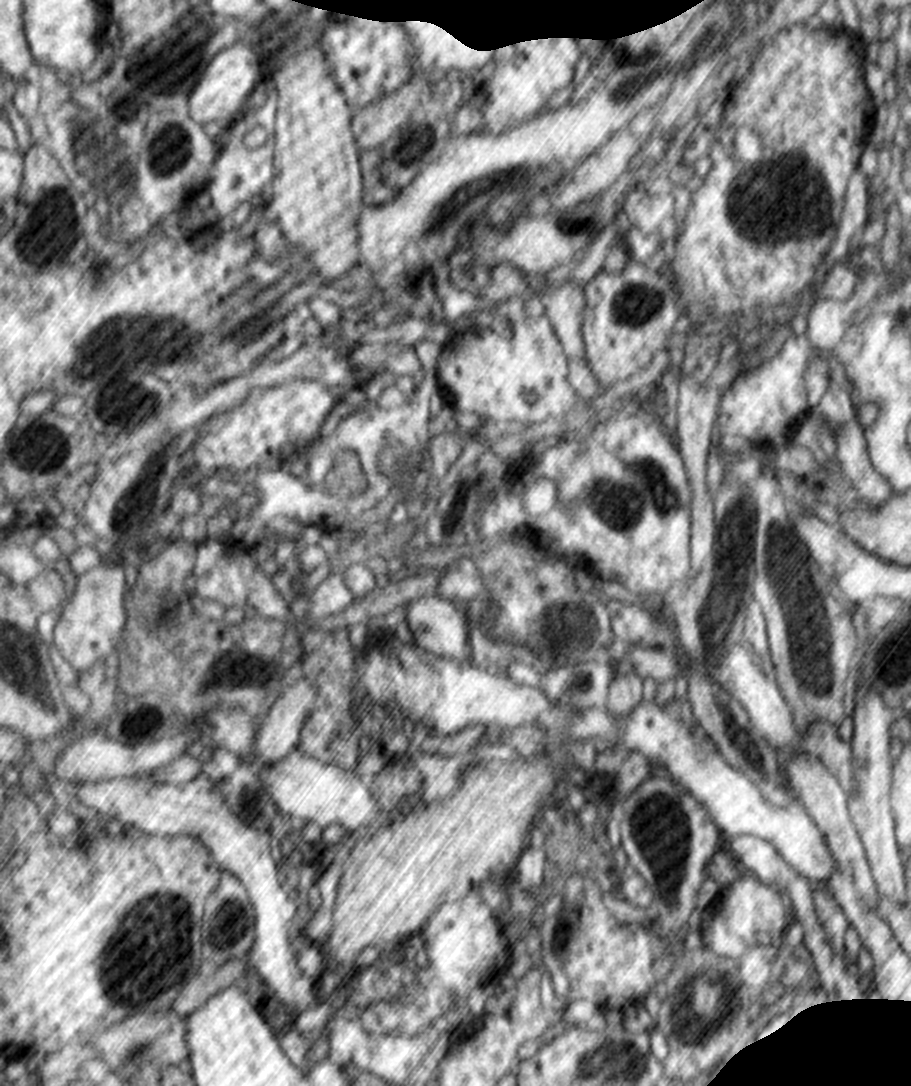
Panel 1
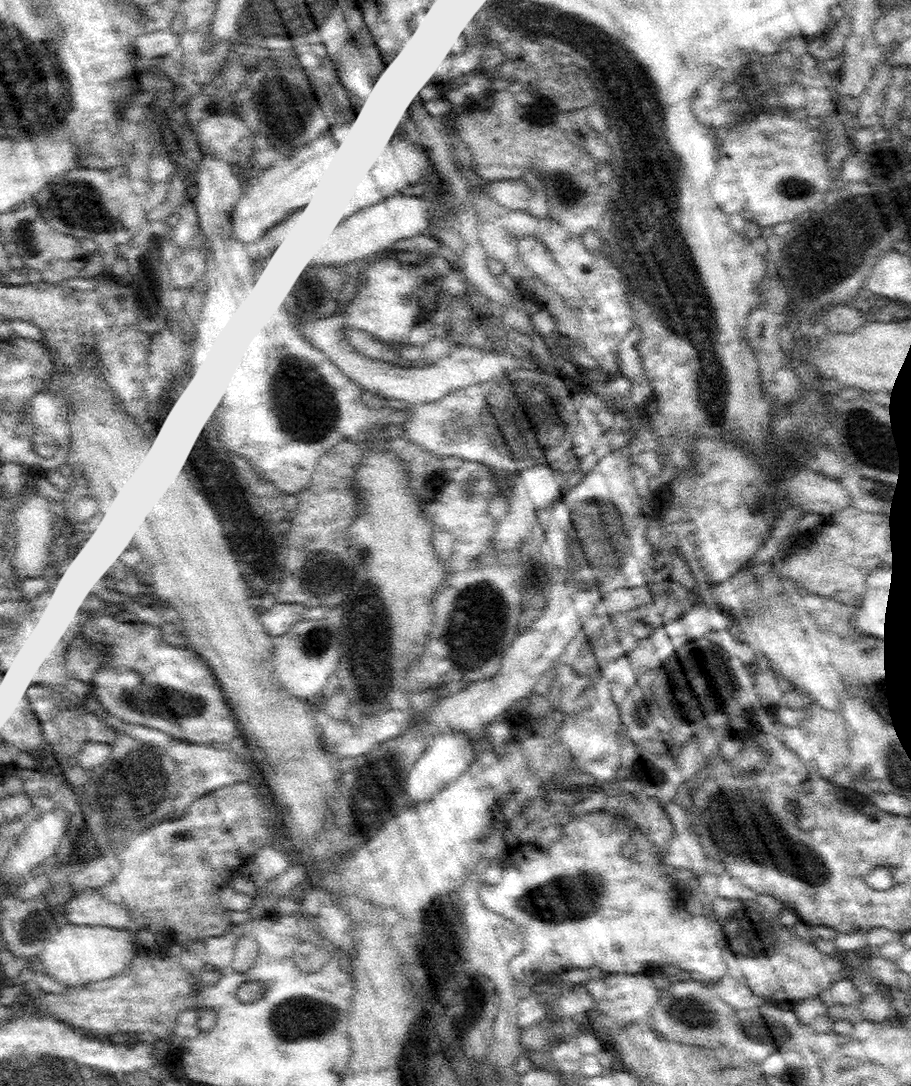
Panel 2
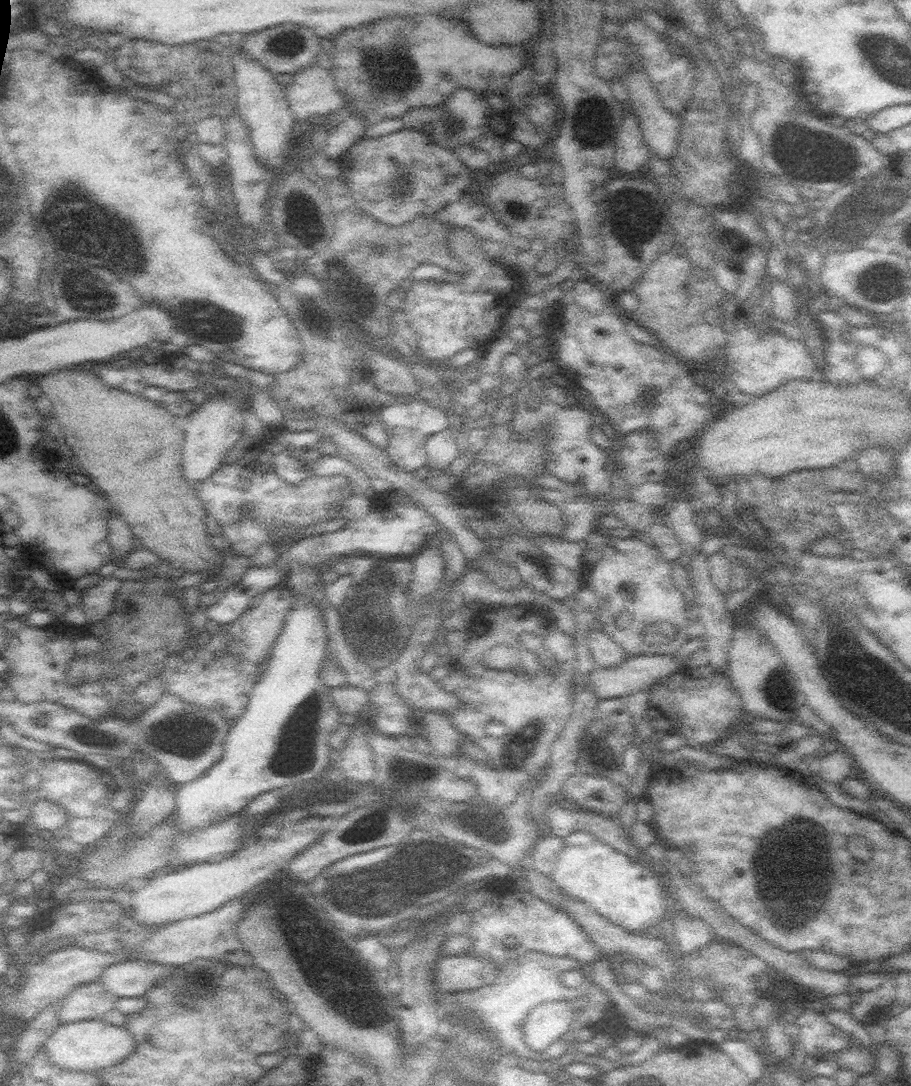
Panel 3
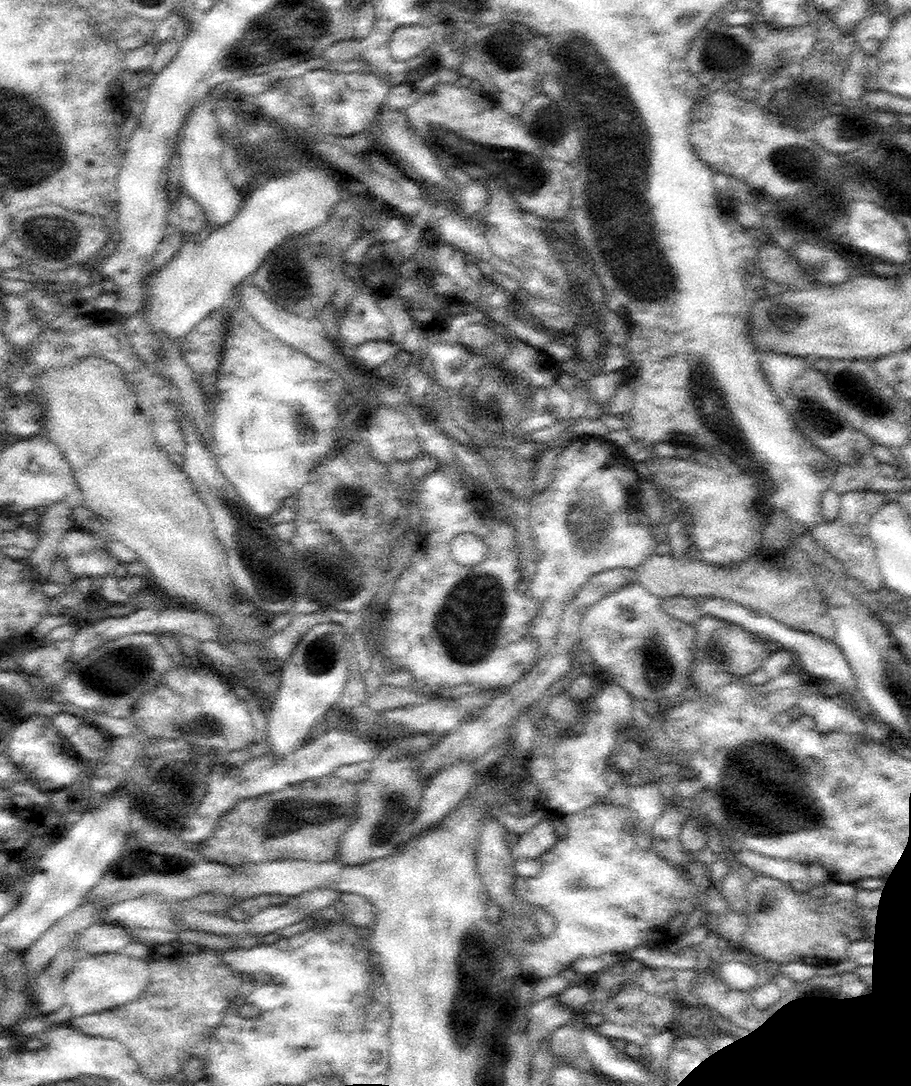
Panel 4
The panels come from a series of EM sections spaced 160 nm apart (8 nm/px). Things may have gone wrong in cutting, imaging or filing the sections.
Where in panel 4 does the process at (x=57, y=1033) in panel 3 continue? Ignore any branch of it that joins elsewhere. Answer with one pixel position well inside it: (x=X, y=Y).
(x=98, y=984)

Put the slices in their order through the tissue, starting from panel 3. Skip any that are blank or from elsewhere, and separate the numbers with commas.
3, 1, 4, 2

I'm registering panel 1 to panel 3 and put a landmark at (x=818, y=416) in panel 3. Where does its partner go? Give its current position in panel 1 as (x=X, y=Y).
(x=314, y=202)

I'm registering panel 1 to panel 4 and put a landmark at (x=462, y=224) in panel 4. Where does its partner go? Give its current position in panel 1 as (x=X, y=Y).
(x=217, y=498)

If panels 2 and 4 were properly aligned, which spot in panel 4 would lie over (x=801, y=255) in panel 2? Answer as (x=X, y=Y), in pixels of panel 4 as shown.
(x=784, y=223)

